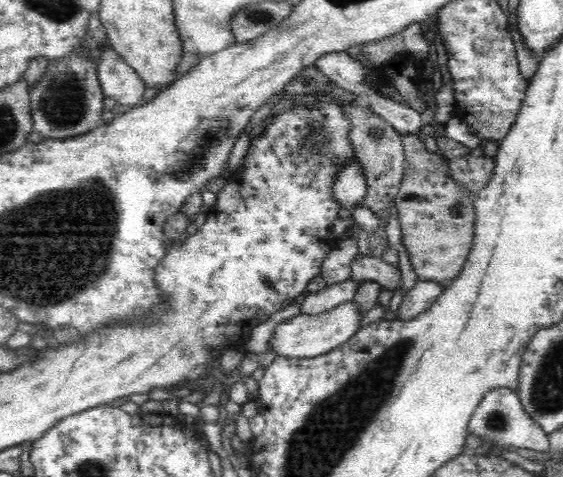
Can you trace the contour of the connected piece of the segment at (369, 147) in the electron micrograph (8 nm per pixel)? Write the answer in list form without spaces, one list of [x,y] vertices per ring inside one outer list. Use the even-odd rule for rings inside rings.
[[[356,102],[344,103],[346,110],[350,109],[351,133],[348,135],[354,149],[355,157],[363,169],[367,190],[361,205],[372,209],[380,219],[390,217],[390,207],[395,206],[396,192],[404,173],[405,151],[401,137],[394,128],[381,117],[369,111],[361,111]]]

